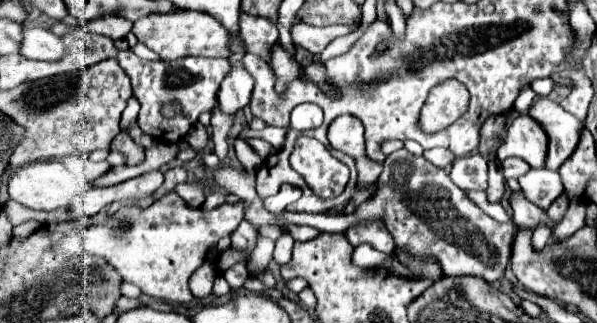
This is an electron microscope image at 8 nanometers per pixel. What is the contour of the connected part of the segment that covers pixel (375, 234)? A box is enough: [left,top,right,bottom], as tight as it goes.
[346,220,394,254]

